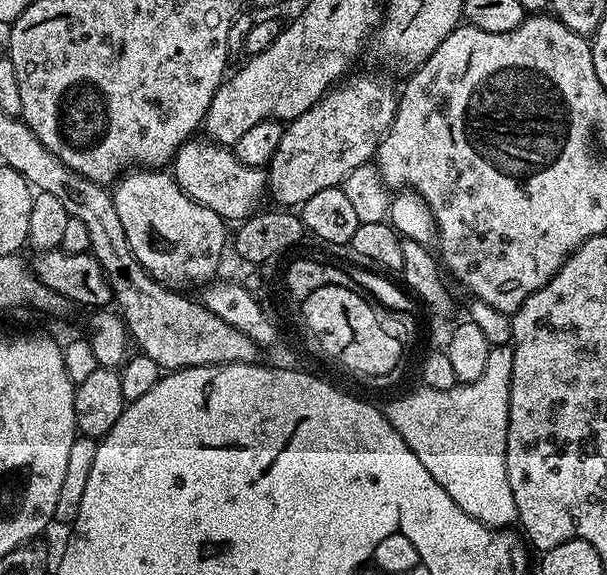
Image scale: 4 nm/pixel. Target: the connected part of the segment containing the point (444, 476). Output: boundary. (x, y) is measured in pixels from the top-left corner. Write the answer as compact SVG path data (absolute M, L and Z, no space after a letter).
M505 344L499 349L498 346L491 348L488 367L484 367L480 379L453 385L448 391L417 387L384 405L388 423L408 443L412 455L428 467L428 475L448 491L458 508L492 529L513 526L518 519L506 470L514 347Z

